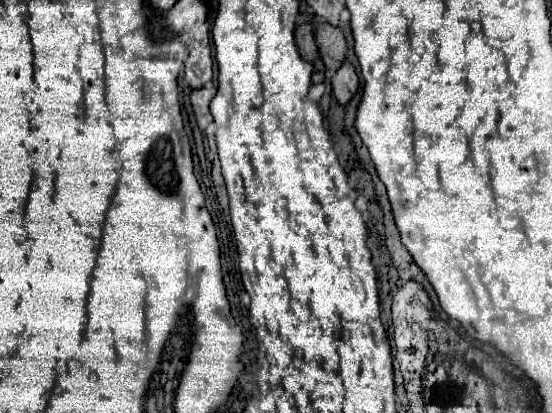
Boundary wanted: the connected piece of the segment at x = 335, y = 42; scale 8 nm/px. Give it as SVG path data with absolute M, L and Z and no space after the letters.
M316 25L316 35L320 35L320 37L316 37L316 41L320 47L320 55L324 59L324 65L330 71L336 71L344 63L346 51L348 51L342 31L338 27L330 27L330 25Z

